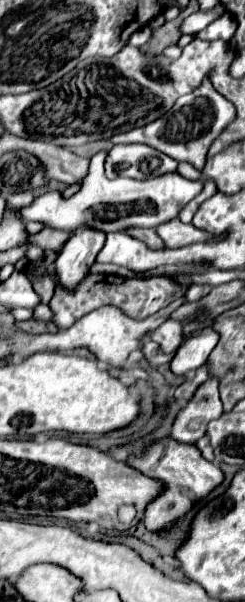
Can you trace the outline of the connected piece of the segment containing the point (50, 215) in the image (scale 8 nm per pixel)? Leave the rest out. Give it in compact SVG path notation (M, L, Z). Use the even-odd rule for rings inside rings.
M99 151L91 157L89 173L81 189L71 195L63 197L61 191L47 191L33 199L31 205L21 207L19 215L23 221L39 221L45 227L59 229L59 231L77 231L81 227L97 229L103 233L113 231L127 231L131 227L159 227L171 219L177 219L181 209L195 199L205 185L205 179L189 181L179 173L167 173L147 181L131 181L131 179L117 179L111 181L104 173L104 162L107 152Z

